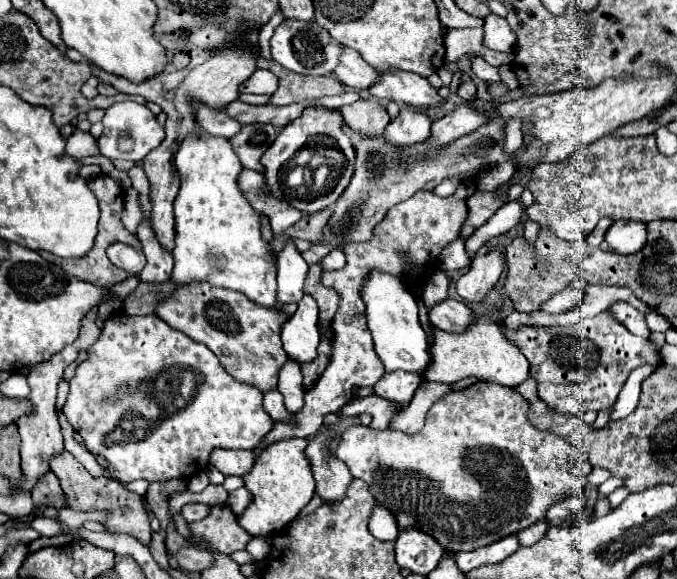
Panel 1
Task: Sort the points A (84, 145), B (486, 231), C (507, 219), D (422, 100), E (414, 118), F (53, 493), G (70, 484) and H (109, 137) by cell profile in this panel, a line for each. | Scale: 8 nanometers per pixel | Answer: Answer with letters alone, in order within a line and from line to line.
A
B C
D
E
F
G
H

